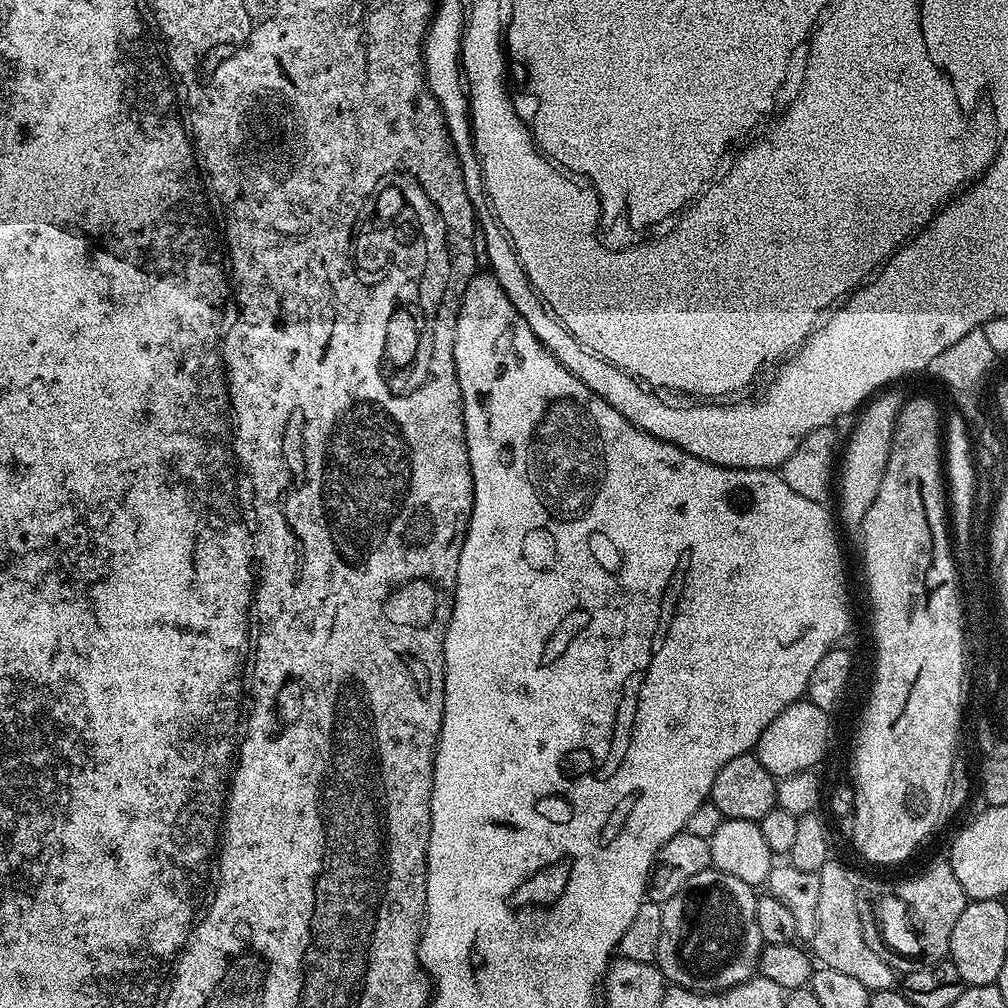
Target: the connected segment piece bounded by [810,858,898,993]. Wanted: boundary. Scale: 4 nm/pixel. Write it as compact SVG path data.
M829 858L820 867L818 873L818 930L810 942L811 951L814 956L814 951L816 951L817 957L815 956L815 959L817 961L820 959L819 963L823 967L838 970L850 978L858 978L858 982L862 982L862 986L866 986L869 993L896 988L898 984L896 971L890 966L886 966L886 962L882 962L882 958L878 958L878 954L874 954L874 950L870 950L870 946L866 946L866 938L862 938L862 922L858 918L858 902L860 899L862 899L861 893L859 891L856 893L856 884L852 881L847 866L839 864L836 858Z

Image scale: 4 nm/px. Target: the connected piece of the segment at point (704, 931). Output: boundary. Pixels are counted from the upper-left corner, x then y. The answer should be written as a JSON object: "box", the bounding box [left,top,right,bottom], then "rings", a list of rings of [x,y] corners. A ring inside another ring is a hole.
{"box":[656,871,762,990],"rings":[[[713,871],[707,880],[708,884],[685,888],[662,906],[664,929],[656,964],[669,985],[727,990],[748,983],[758,972],[762,941],[756,925],[757,893],[753,885],[725,872]],[[731,956],[732,964],[724,964]]]}

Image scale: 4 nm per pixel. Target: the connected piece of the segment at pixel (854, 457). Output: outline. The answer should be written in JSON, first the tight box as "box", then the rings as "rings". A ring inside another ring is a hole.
{"box":[838,390,906,530],"rings":[[[892,390],[881,391],[875,398],[867,401],[866,407],[859,413],[860,421],[848,440],[848,449],[845,452],[843,449],[842,452],[842,463],[838,468],[840,516],[844,519],[845,526],[853,530],[859,529],[866,518],[866,510],[870,510],[870,502],[874,502],[878,494],[878,486],[882,486],[882,474],[890,458],[896,420],[906,399],[905,393],[888,391]]]}

